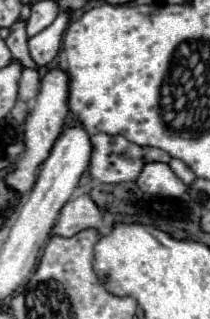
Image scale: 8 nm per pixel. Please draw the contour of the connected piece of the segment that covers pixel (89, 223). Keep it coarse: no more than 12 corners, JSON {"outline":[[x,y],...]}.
{"outline":[[84,193],[64,205],[50,235],[106,233],[114,215]]}

